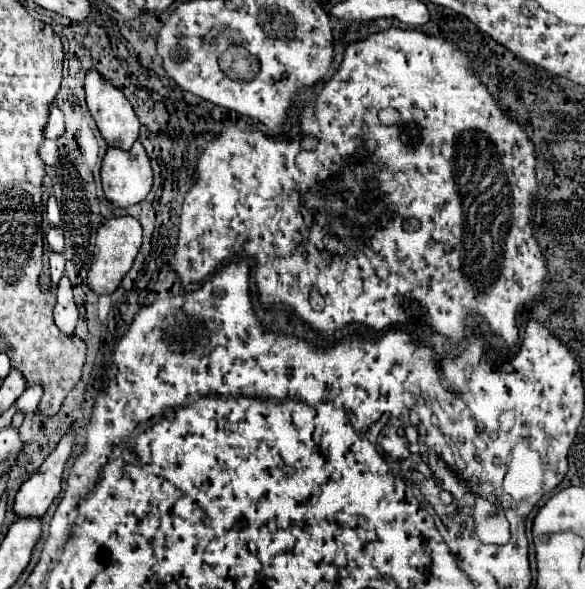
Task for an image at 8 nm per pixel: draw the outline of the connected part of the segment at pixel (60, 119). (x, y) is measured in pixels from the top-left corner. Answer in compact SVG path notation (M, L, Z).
M50 106L50 116L48 124L44 126L44 134L46 138L60 138L64 134L64 114L56 106Z

